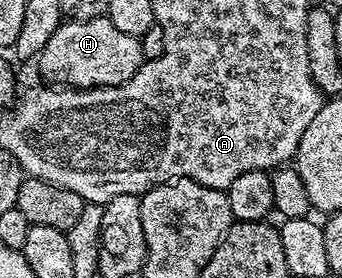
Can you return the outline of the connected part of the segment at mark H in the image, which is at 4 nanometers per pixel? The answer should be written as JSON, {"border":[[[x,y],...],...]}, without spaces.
{"border":[[[110,19],[63,21],[44,45],[36,60],[45,82],[63,87],[115,87],[128,81],[142,68],[142,40],[120,33]]]}

